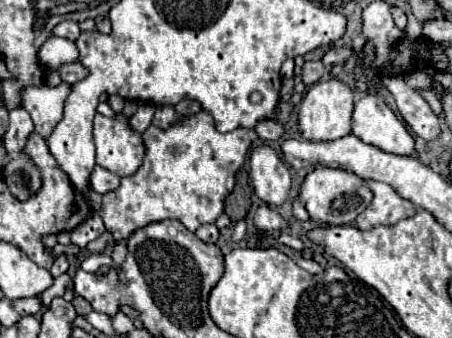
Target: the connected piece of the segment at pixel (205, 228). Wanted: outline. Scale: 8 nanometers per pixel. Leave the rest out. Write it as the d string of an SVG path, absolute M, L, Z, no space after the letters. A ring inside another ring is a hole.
M203 224L197 232L195 232L203 242L217 242L219 238L219 230L215 224Z

